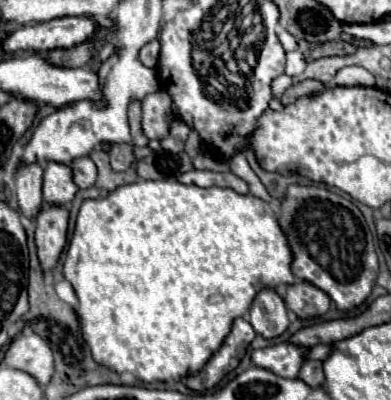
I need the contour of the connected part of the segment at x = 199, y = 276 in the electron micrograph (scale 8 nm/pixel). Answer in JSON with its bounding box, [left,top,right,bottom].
[64,180,296,382]

